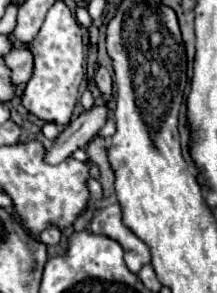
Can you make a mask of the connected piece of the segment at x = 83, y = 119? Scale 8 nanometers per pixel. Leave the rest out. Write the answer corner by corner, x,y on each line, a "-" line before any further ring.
94,105
90,111
84,111
68,127
64,127
64,131
58,135
54,145
46,149
44,161
50,165
56,165
68,159
76,149
86,147
88,141
94,139
96,133
104,127
106,117
108,117
106,105

